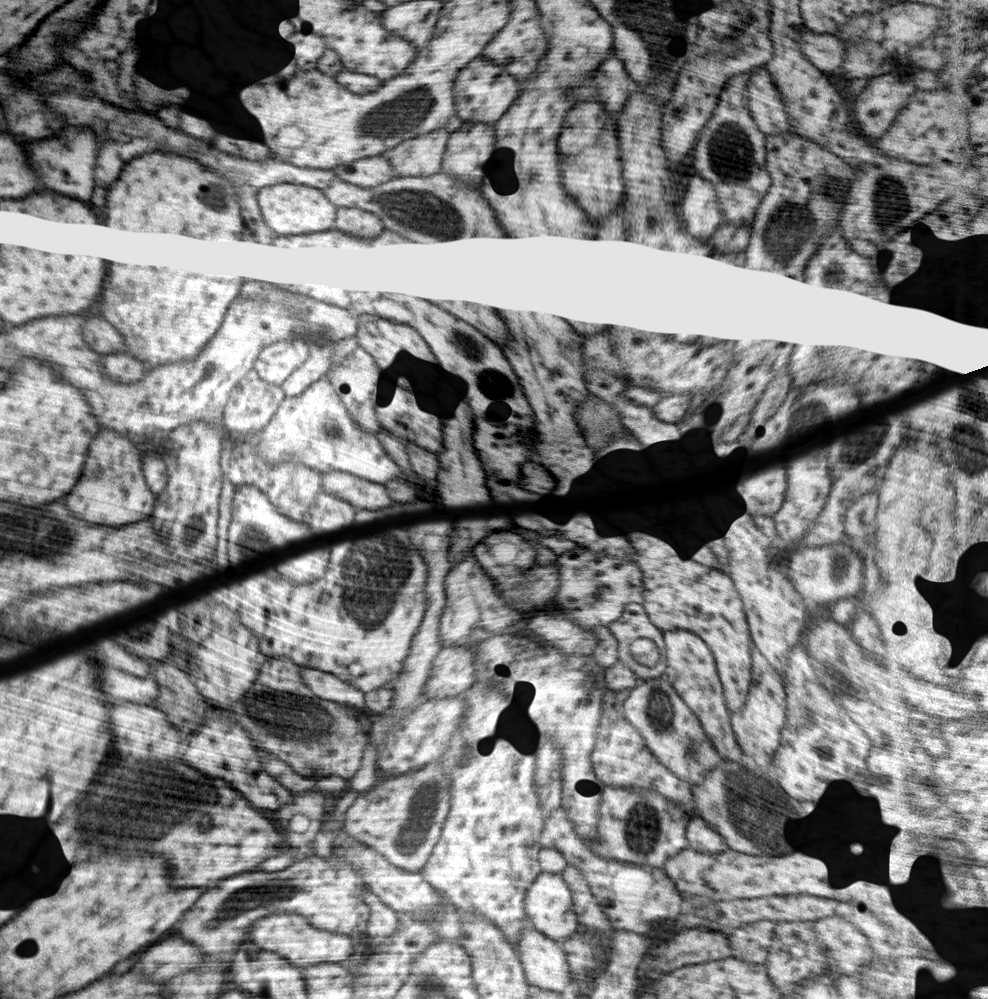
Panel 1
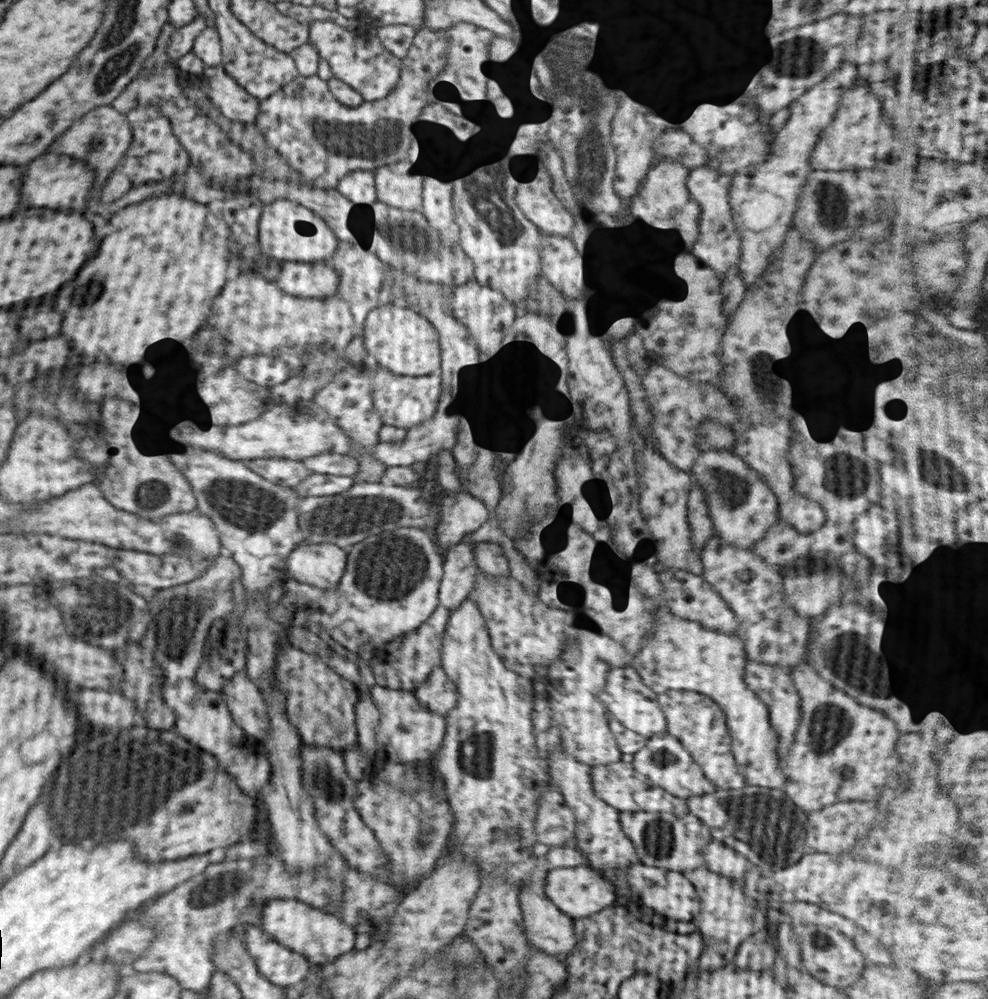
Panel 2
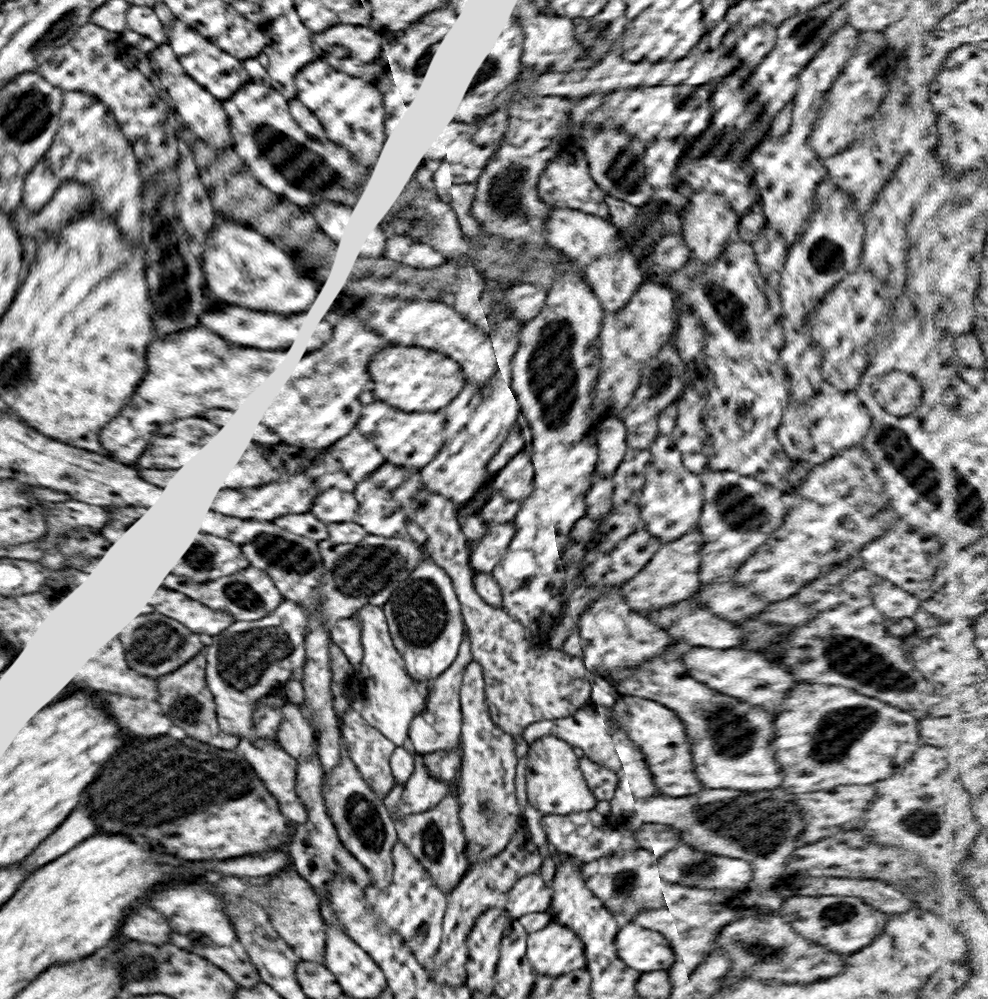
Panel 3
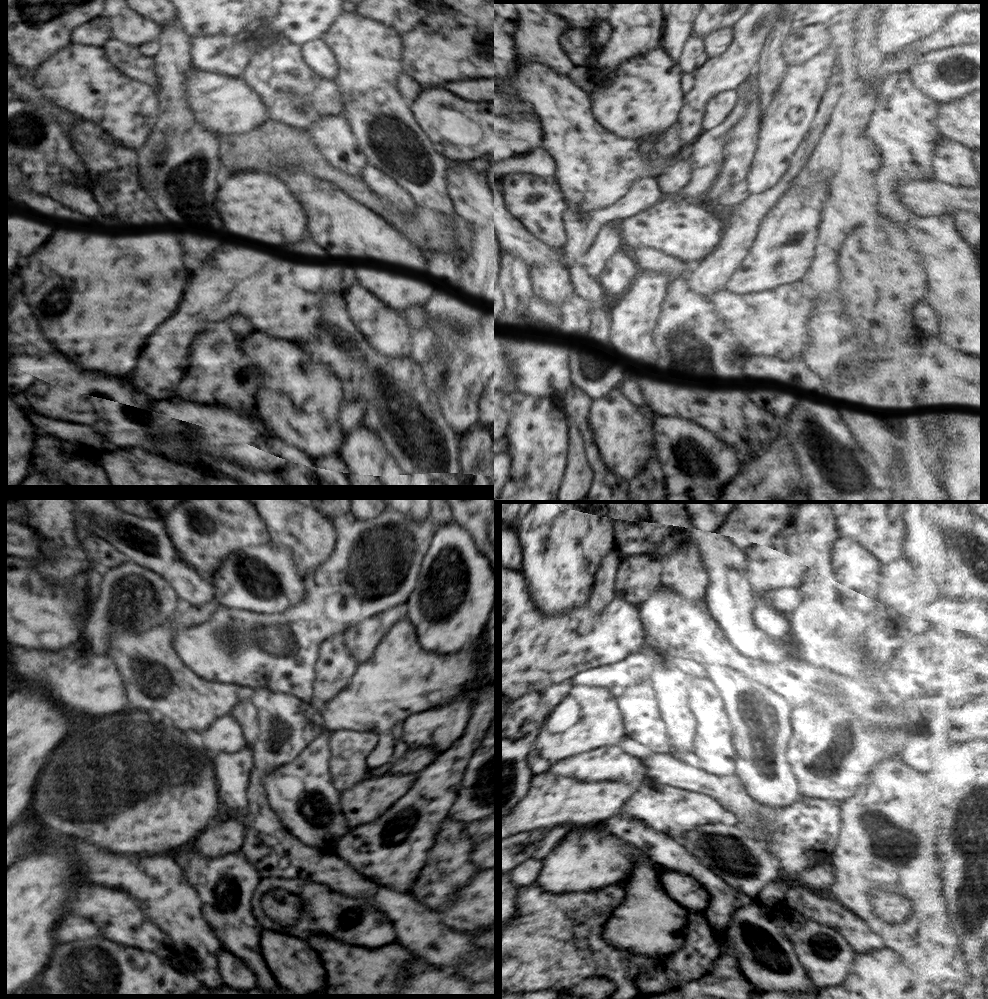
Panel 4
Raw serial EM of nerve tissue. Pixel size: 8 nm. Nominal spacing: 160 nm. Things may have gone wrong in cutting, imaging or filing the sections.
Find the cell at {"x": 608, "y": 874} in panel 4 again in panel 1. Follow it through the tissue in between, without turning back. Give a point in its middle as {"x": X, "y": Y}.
{"x": 550, "y": 905}

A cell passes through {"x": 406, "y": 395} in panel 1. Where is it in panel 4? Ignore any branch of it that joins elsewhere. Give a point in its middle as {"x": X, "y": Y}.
{"x": 380, "y": 327}

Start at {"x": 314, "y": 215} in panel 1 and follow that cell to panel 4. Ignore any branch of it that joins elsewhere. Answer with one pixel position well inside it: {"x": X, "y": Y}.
{"x": 257, "y": 208}

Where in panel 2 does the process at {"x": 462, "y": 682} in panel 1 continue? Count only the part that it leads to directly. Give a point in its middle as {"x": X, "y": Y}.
{"x": 437, "y": 696}

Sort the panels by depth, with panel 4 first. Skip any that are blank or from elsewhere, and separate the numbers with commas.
4, 3, 2, 1

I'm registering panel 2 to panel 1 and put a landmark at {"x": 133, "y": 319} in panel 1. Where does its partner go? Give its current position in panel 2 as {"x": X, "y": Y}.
{"x": 102, "y": 303}

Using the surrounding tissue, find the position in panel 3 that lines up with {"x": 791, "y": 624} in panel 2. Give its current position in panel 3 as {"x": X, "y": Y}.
{"x": 792, "y": 634}

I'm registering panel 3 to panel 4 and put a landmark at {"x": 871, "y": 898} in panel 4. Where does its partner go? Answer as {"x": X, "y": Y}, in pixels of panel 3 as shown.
{"x": 889, "y": 862}

